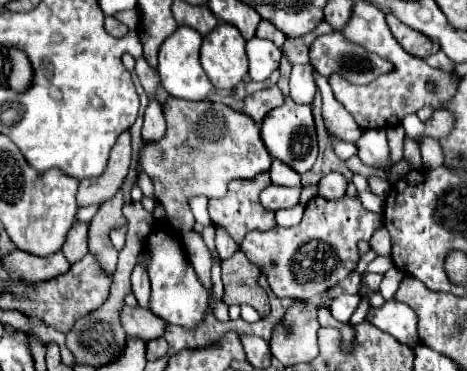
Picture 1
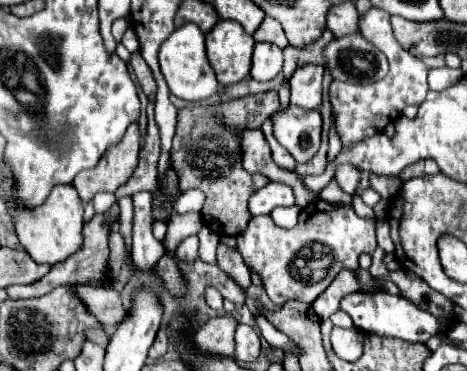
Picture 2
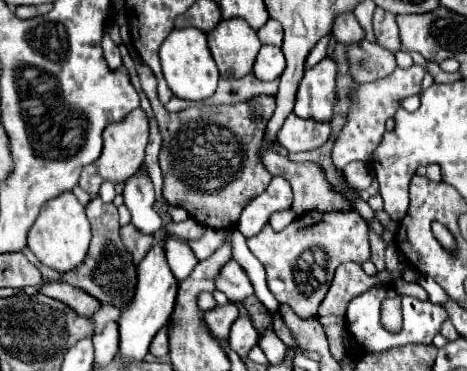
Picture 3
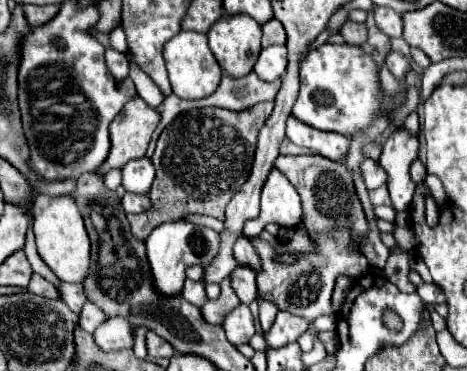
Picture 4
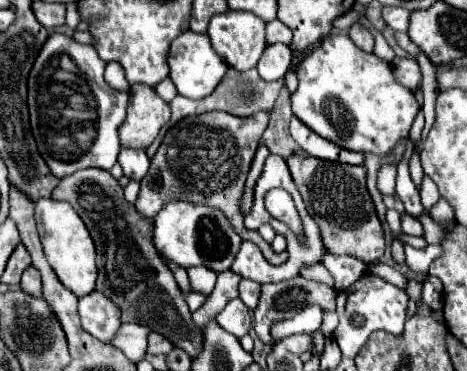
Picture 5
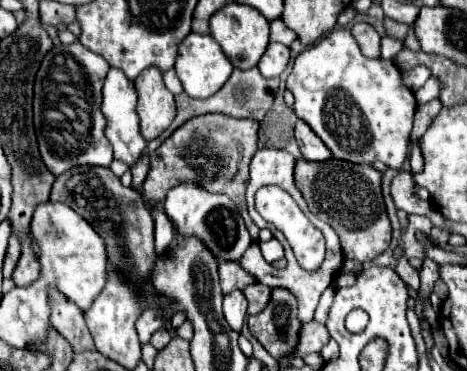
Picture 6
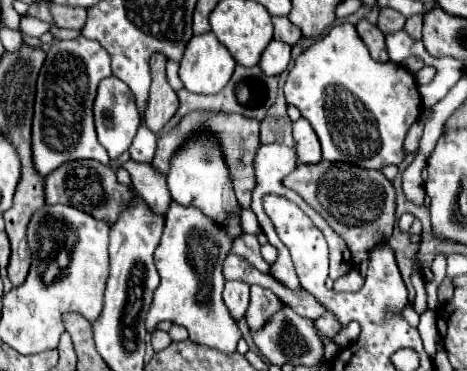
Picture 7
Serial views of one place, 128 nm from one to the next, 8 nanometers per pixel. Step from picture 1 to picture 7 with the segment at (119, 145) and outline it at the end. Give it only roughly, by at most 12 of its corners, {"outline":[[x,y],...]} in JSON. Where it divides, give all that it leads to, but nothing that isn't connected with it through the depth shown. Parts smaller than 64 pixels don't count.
{"outline":[[150,56],[152,86],[144,120],[158,134],[176,114],[166,56]]}

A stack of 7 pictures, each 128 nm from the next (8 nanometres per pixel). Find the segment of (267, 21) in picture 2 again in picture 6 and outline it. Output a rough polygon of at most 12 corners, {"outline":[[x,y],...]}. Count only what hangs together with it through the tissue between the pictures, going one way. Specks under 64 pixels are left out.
{"outline":[[280,18],[270,22],[270,42],[290,46],[296,40]]}

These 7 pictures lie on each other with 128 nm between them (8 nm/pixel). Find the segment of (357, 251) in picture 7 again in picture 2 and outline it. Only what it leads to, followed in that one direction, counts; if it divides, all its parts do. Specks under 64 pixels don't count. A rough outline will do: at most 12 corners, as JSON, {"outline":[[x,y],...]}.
{"outline":[[262,130],[242,132],[244,170],[294,190],[296,206],[318,198],[298,172],[280,168]]}

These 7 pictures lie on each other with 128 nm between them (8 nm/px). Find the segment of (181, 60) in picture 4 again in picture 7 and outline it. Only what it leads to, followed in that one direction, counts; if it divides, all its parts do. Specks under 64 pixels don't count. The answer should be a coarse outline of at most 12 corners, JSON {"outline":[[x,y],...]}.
{"outline":[[214,32],[194,36],[180,80],[196,94],[220,92],[234,58]]}

